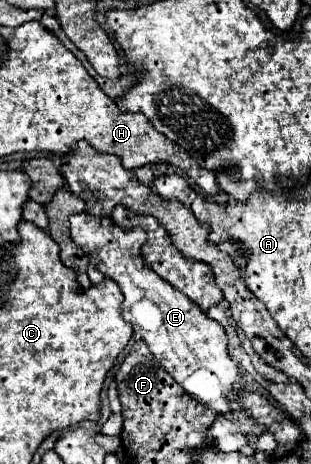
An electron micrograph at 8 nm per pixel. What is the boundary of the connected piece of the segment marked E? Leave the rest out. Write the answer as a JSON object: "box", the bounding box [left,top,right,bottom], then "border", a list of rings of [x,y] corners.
{"box":[70,211,242,415],"border":[[[84,211],[84,213],[74,213],[70,217],[70,233],[72,233],[74,243],[78,247],[82,247],[84,251],[88,251],[96,259],[98,271],[104,273],[106,277],[114,279],[120,285],[120,289],[124,293],[122,317],[134,327],[134,333],[148,345],[148,349],[154,353],[154,357],[160,361],[160,365],[174,377],[174,381],[178,385],[184,387],[184,391],[188,395],[192,395],[202,405],[226,415],[228,409],[230,409],[228,395],[236,391],[238,381],[242,379],[238,367],[234,365],[234,361],[228,355],[226,333],[224,333],[222,325],[216,323],[214,319],[210,319],[204,311],[200,311],[194,301],[184,297],[184,293],[176,291],[170,283],[166,283],[162,277],[158,277],[152,269],[148,269],[144,265],[142,251],[140,251],[144,241],[146,241],[144,229],[140,229],[140,227],[120,229],[110,217],[100,217],[98,219],[98,217],[92,217],[90,213]]]}

